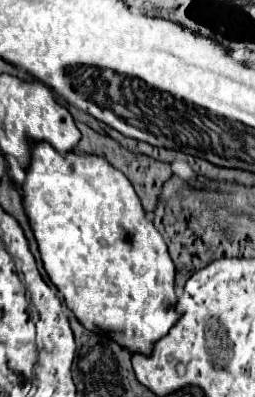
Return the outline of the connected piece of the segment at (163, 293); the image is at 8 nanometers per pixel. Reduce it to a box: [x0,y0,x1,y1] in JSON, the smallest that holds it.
[22,143,180,355]

